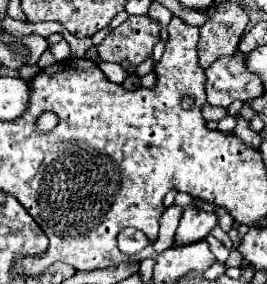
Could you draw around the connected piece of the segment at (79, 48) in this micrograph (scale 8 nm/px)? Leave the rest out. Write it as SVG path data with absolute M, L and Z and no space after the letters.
M67 32L63 38L69 42L73 58L85 58L87 50L93 46L93 44L91 44L91 38L79 38L79 40L77 40L77 37L69 34L69 32Z

